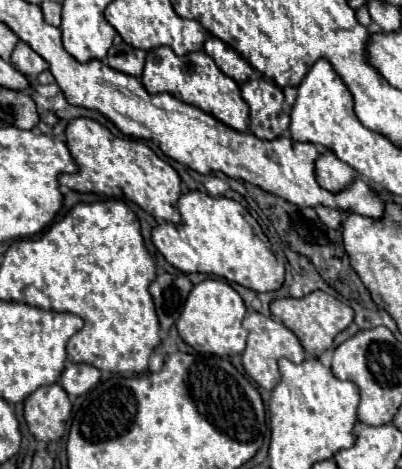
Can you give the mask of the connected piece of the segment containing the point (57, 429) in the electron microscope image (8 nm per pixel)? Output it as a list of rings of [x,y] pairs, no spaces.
[[[58,384],[42,386],[24,400],[24,420],[40,442],[54,442],[64,436],[70,410],[70,398]]]

